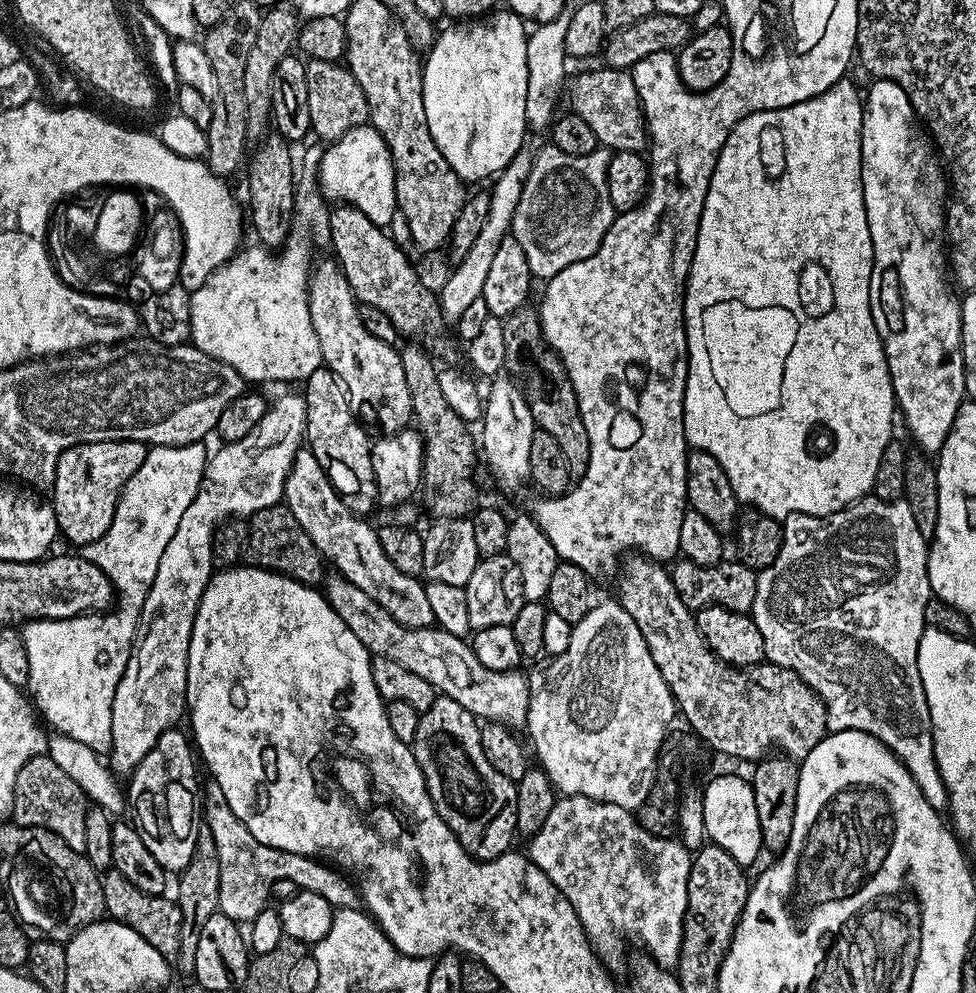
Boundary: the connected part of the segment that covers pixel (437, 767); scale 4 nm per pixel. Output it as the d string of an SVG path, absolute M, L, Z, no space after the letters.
M437 695L434 706L421 712L418 731L411 744L412 753L424 775L426 790L436 807L436 813L446 822L446 826L456 835L456 841L463 846L474 860L493 860L513 847L512 839L517 839L516 815L518 814L518 794L516 781L498 774L482 751L480 724L478 717L470 714L466 706L458 706L454 698Z

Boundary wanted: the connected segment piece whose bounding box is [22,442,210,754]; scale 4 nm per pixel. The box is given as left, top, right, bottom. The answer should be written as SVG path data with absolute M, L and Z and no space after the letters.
M197 442L149 447L146 462L134 470L134 478L130 478L122 490L114 510L114 522L110 522L110 530L106 530L98 542L83 545L82 555L106 574L118 593L115 607L99 614L85 614L66 620L29 621L23 625L24 649L28 659L26 688L35 711L45 725L53 724L56 727L53 729L59 735L69 736L74 742L82 742L82 746L90 746L90 750L95 752L104 754L112 747L114 690L126 670L142 602L146 602L154 574L158 574L158 562L170 538L174 538L174 530L178 530L178 521L182 519L182 514L186 514L186 506L190 506L190 502L194 502L194 494L198 494L198 486L204 477L204 468L208 465L210 455L209 449L204 449L204 446Z

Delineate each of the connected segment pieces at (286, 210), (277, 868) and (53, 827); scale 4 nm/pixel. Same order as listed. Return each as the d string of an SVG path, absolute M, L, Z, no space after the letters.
M269 134L264 137L263 140L259 141L258 147L260 148L256 152L256 157L252 160L252 165L248 168L248 204L246 200L246 208L252 211L252 228L256 231L256 236L261 245L269 250L279 250L284 247L284 243L288 240L288 234L292 231L292 221L294 219L294 213L297 211L298 205L296 205L296 172L292 169L292 152L290 149L289 141L285 140L283 136L279 134Z
M215 782L205 783L202 788L202 822L213 835L218 862L221 864L221 881L218 882L219 911L226 913L231 920L251 922L258 913L269 907L271 887L282 878L293 879L300 890L322 894L322 898L326 898L333 909L357 907L358 892L347 875L311 856L290 854L286 850L258 842L258 838L254 838L254 834L246 830L234 810L230 810L226 794L222 794Z
M47 754L30 758L30 762L18 770L10 813L15 823L50 830L58 834L58 838L62 838L70 850L83 853L86 850L86 814L89 807L89 801L78 782L74 782L74 778L70 778L70 774L59 768Z

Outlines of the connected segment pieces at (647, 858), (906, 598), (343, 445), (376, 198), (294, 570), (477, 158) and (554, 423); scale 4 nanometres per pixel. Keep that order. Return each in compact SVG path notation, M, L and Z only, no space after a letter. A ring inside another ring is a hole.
M585 796L557 799L542 830L527 841L529 861L554 882L554 886L574 906L597 957L605 965L616 964L624 956L624 936L637 940L647 955L665 970L675 969L680 960L684 915L693 853L679 839L647 832L635 815L622 806Z
M868 510L868 514L854 514L854 518L842 524L840 520L832 524L834 520L829 516L822 516L822 522L818 522L818 516L801 512L783 517L784 541L778 558L756 577L758 590L750 615L762 634L767 663L800 675L824 699L828 732L862 730L878 738L910 770L918 790L922 790L922 798L936 812L943 813L948 807L948 791L934 758L932 715L918 670L920 640L874 640L874 634L876 638L882 634L882 626L918 626L918 638L922 638L926 627L922 610L926 610L926 602L922 602L920 586L928 572L922 572L922 560L916 560L916 554L910 554L910 558L898 556L888 516L870 514ZM912 570L920 576L906 576Z
M326 366L315 368L303 381L302 395L306 402L306 444L318 458L318 466L326 474L326 478L334 486L334 490L340 496L340 501L345 504L356 516L367 517L372 507L377 507L378 493L376 491L376 479L374 478L374 462L372 461L373 441L368 440L369 433L363 424L356 419L352 407L348 404L348 393L340 379Z
M368 124L358 126L342 138L327 145L324 157L320 160L320 180L324 183L324 192L332 202L352 204L370 222L381 226L393 223L397 215L396 175L392 165L392 155L378 130Z
M283 502L266 506L266 510L258 510L248 520L246 560L249 565L280 572L291 580L309 586L319 585L326 575L324 557L314 546L314 542L310 542L310 534L306 534L302 526L298 526L298 518L294 518L288 505Z
M493 10L483 18L460 22L455 25L457 28L441 31L422 60L422 102L426 106L430 138L434 138L434 146L442 150L442 158L446 158L454 174L465 182L491 181L525 147L524 132L529 131L526 118L528 32L525 21L515 12L500 11Z
M525 306L514 310L514 314L503 317L503 322L502 338L506 338L505 369L509 373L517 372L512 373L517 377L524 376L522 387L528 397L530 414L539 431L554 434L554 439L558 441L558 447L566 458L569 477L584 476L590 466L590 438L586 434L586 422L582 422L578 398L566 374L566 366L558 358L556 351L544 341L539 311L535 307Z

